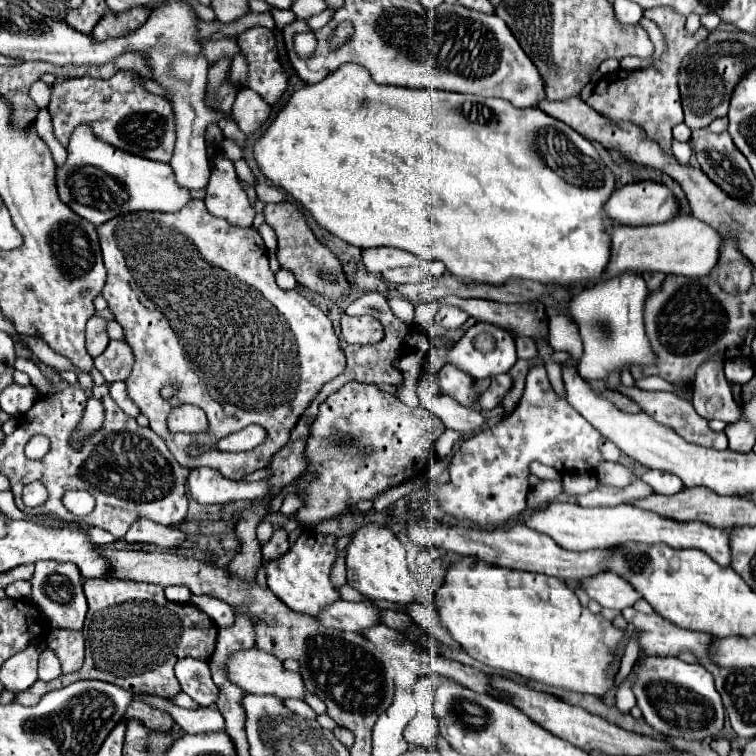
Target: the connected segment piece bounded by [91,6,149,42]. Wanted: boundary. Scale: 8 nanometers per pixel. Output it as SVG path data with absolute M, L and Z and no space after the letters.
M143 6L131 8L127 12L105 12L103 18L97 22L97 26L91 32L91 38L95 38L95 42L103 42L107 38L117 38L123 34L131 34L131 30L137 30L139 26L143 26L143 22L147 20L149 10Z

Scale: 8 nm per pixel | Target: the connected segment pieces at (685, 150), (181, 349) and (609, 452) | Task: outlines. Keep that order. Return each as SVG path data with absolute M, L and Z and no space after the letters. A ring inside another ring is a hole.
M673 140L673 146L671 146L671 148L673 148L673 154L675 154L681 162L685 162L685 164L689 162L689 158L691 158L693 154L691 144L679 144L679 142Z
M189 200L187 206L183 206L179 212L131 212L131 214L121 214L119 218L111 218L109 222L101 224L97 228L97 236L99 236L99 244L101 244L101 252L103 252L103 260L105 260L105 268L107 268L107 282L105 282L105 288L103 288L101 296L107 300L109 308L115 314L115 320L121 324L121 328L125 332L125 340L131 346L133 356L135 356L133 370L131 370L129 378L125 380L127 392L129 392L131 400L139 406L141 414L145 414L149 418L151 430L155 430L159 436L165 438L167 448L171 450L171 454L177 458L177 462L181 466L187 466L187 468L209 466L209 468L219 470L225 478L231 478L231 480L241 480L243 476L247 476L247 474L251 474L255 470L267 468L271 458L275 456L275 452L289 442L291 430L295 428L295 424L301 418L301 414L305 412L305 408L313 402L313 398L317 398L317 394L323 388L323 384L327 384L329 380L337 378L345 370L345 356L343 356L343 350L341 350L339 340L335 336L331 320L317 306L313 306L309 300L305 300L299 292L295 292L295 290L285 292L285 290L281 290L275 284L275 276L269 270L267 250L265 250L263 240L261 240L261 236L259 236L259 232L255 228L231 226L227 220L211 216L207 212L203 200ZM165 384L177 384L177 394L173 398L169 398L169 400L161 398L161 394L159 394L159 390ZM187 402L195 404L195 406L199 406L199 408L203 408L207 412L207 422L209 422L211 434L171 434L167 430L167 414L171 412L171 408L179 406L179 404L187 404ZM249 424L259 424L259 426L265 428L267 438L265 438L265 442L261 446L257 446L257 448L253 448L249 452L217 452L213 448L219 438L229 436L229 434L233 434L237 430L243 430ZM189 444L205 444L209 448L209 452L203 452L201 456L191 458L185 452Z
M605 438L601 440L599 450L603 452L603 460L609 460L609 462L617 462L619 456L621 456L621 450L619 450L613 442L609 442L609 440L605 440Z

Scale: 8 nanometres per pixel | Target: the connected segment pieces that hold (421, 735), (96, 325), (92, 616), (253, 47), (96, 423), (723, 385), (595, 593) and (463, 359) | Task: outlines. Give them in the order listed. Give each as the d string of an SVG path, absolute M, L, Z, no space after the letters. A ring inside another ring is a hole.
M417 714L403 732L405 740L417 748L427 748L437 752L437 738L439 738L439 728L437 720L433 714Z
M91 316L87 320L87 350L93 358L103 354L107 348L109 336L107 336L107 320L101 316Z
M85 580L85 596L89 612L83 626L87 646L83 668L73 674L61 674L51 682L37 680L29 690L17 694L15 702L35 706L43 694L77 680L103 680L135 694L145 692L171 700L181 692L173 674L175 662L185 656L209 660L215 650L217 626L207 618L207 614L191 604L169 602L163 588L157 584L131 580Z
M255 26L237 36L237 44L249 64L245 86L257 92L267 104L275 106L287 90L289 78L279 62L273 32Z
M89 398L87 406L85 406L85 412L83 412L73 436L71 436L71 446L75 450L81 450L83 442L103 426L103 420L105 420L105 408L103 408L101 400Z
M711 356L697 368L693 380L693 406L705 420L739 420L741 406L733 400L731 384L723 374L721 356Z
M613 572L585 578L581 584L585 586L589 598L597 600L603 608L611 608L619 612L623 608L633 606L641 598L641 594L623 576Z
M477 322L473 328L469 328L445 356L445 364L451 364L477 380L509 372L509 368L515 362L517 362L517 354L515 354L513 336L507 330L485 322ZM481 332L489 332L495 338L495 350L479 352L473 346L475 336Z

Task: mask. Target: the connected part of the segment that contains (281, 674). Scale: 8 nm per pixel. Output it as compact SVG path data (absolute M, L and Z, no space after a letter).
M253 646L251 650L237 650L235 654L231 654L231 658L227 658L227 678L231 678L235 686L239 686L243 692L249 692L249 694L271 694L283 700L305 698L305 686L301 676L297 672L285 670L279 658L275 658L273 654L261 652L257 646Z

